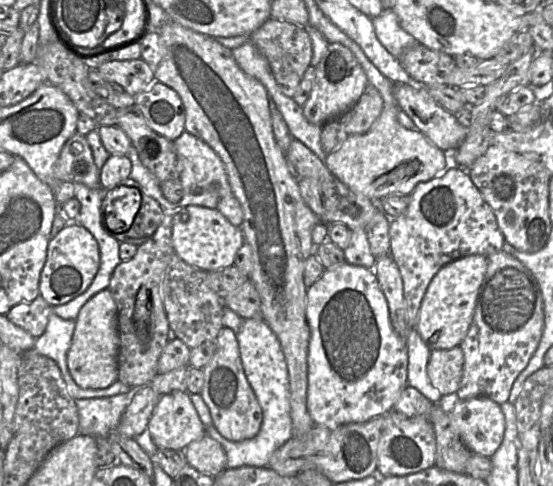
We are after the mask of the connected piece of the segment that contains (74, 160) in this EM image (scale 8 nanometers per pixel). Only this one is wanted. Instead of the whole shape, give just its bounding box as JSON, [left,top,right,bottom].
[54,132,100,188]

